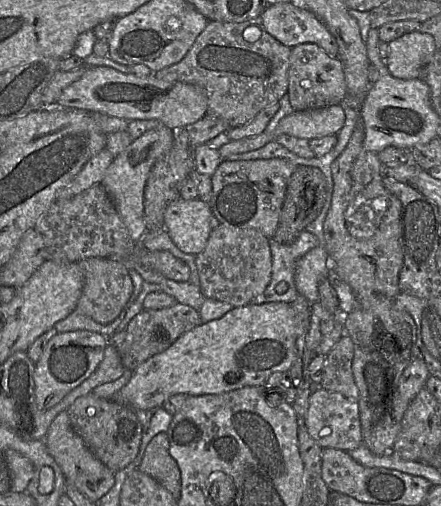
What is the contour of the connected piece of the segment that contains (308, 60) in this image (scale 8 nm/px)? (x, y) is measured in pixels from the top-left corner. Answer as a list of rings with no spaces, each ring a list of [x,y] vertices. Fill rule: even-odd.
[[[299,44],[290,50],[287,95],[294,111],[340,105],[347,94],[343,66],[316,44]]]

